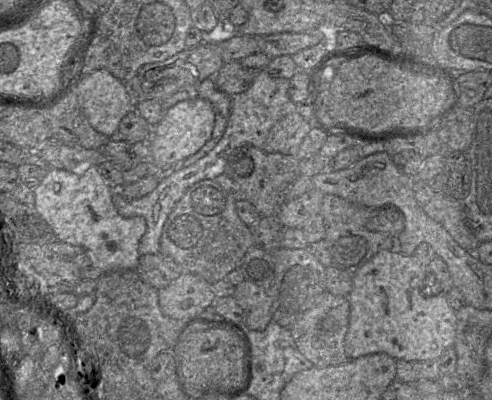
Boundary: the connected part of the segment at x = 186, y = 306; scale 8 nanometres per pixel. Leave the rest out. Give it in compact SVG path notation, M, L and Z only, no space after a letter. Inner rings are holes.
M183 272L158 291L159 306L164 315L182 321L197 316L212 305L216 296L212 284L196 274Z

